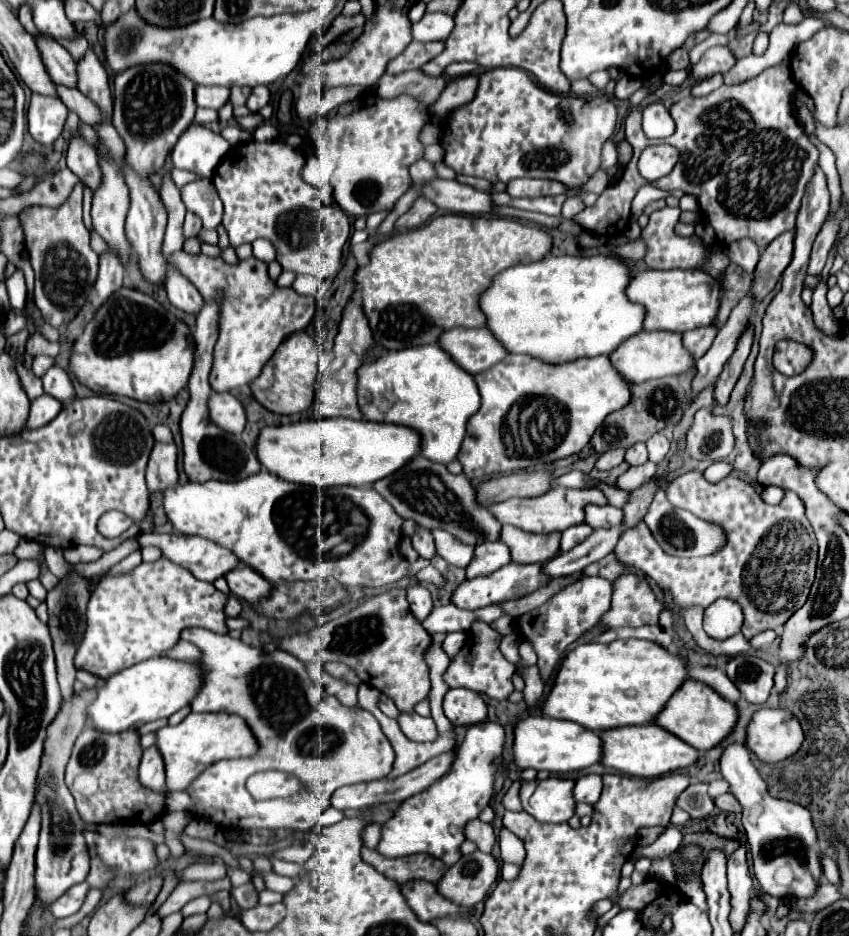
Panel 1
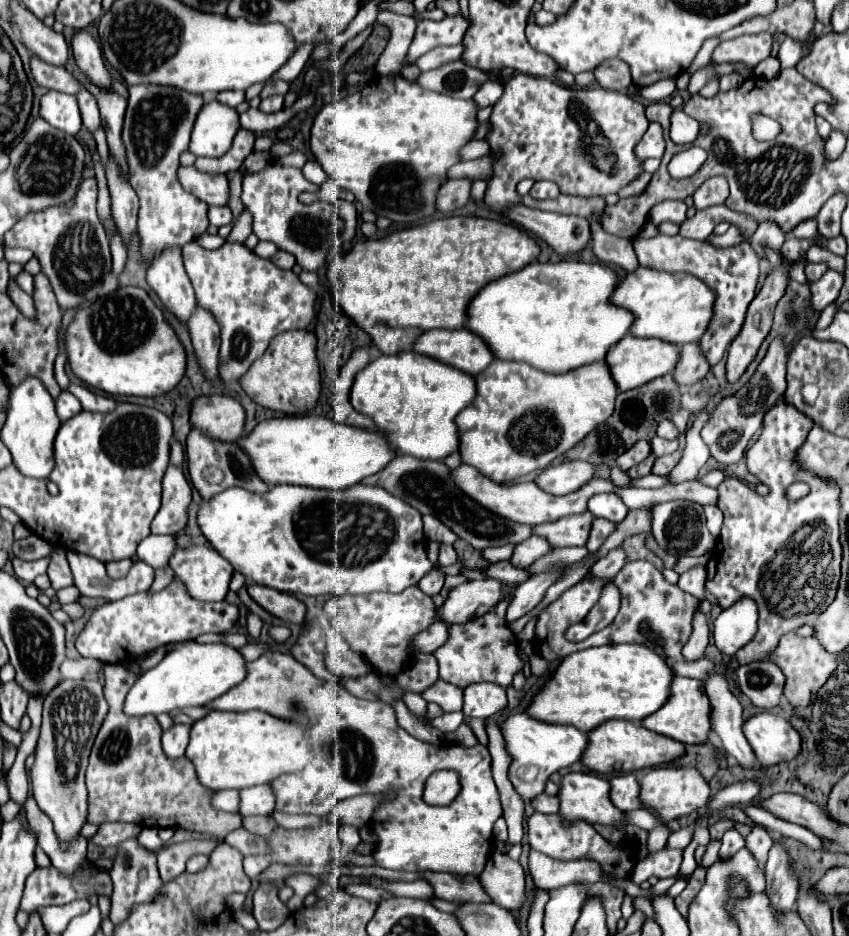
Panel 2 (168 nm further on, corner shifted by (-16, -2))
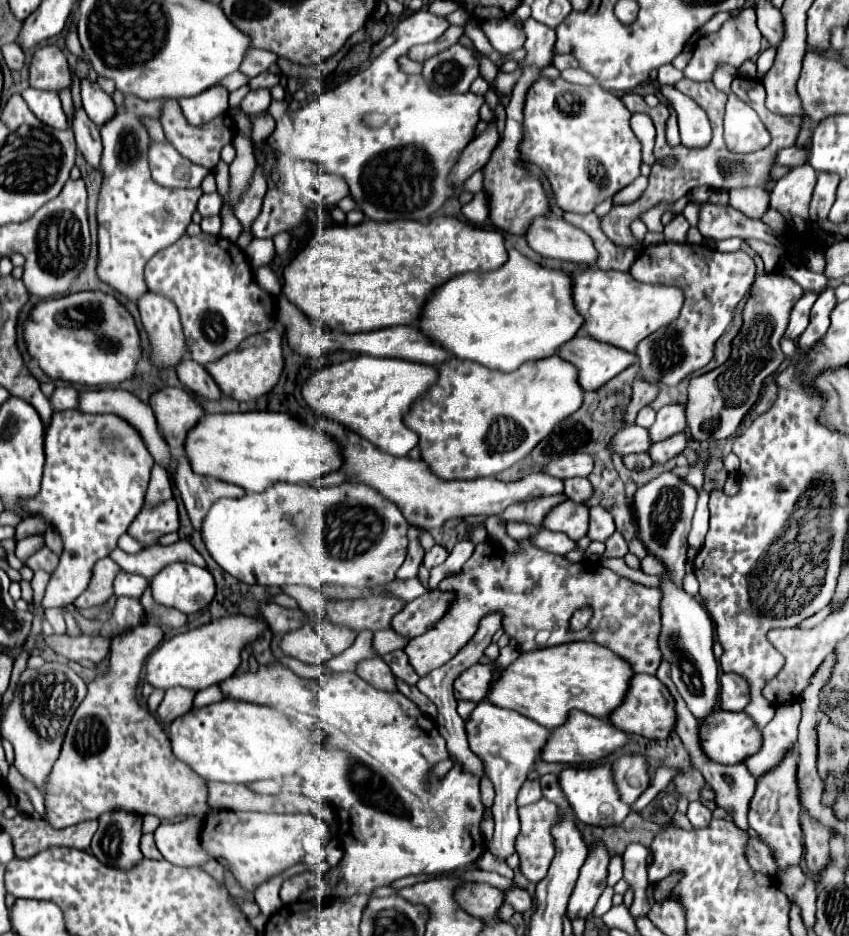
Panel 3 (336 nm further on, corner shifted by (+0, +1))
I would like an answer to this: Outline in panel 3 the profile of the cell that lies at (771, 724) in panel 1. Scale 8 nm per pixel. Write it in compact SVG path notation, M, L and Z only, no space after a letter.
M716 709L716 713L710 713L704 723L698 729L700 735L700 747L704 751L704 755L720 765L736 765L746 761L750 755L754 755L760 745L762 745L762 737L760 737L760 729L756 729L756 723L740 713L732 713L732 711L722 711Z

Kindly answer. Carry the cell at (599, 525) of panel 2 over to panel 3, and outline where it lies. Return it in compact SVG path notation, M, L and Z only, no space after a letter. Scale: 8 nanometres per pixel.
M600 505L592 507L590 509L590 531L588 531L588 537L592 541L606 541L614 531L616 531L614 519L608 513L608 509L604 509Z

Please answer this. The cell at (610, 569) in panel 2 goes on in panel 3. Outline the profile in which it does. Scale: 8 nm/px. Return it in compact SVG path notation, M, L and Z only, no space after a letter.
M616 531L608 541L606 541L606 553L602 557L624 557L628 553L628 543L624 541L624 537L620 535L620 531Z

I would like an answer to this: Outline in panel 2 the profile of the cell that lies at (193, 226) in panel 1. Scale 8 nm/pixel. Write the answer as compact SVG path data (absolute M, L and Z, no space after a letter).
M210 208L208 210L208 220L212 226L226 226L232 222L232 212L230 208Z

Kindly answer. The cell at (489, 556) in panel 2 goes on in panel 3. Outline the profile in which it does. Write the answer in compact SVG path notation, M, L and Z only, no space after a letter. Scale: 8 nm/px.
M510 521L510 525L508 525L508 535L510 535L512 539L520 541L520 539L524 539L524 537L532 537L532 535L536 535L536 533L542 531L542 529L544 529L542 525L540 525L540 527L534 527L534 525L528 525L528 523Z

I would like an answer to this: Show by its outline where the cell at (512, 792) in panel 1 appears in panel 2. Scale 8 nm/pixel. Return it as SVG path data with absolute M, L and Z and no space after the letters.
M538 794L530 800L530 806L534 808L534 812L542 812L542 814L554 814L558 812L558 800L556 796L548 796L548 794Z

